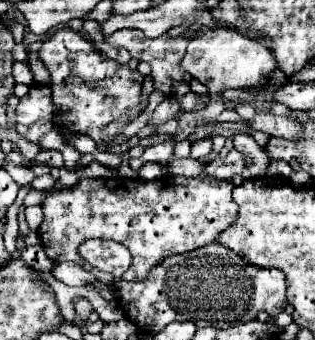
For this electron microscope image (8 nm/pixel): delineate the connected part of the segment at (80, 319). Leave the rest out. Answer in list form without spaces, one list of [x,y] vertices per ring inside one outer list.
[[[73,297],[73,307],[77,309],[77,319],[75,319],[75,323],[85,323],[87,317],[91,315],[91,311],[93,311],[91,303],[89,303],[87,299],[83,299],[83,297]]]

